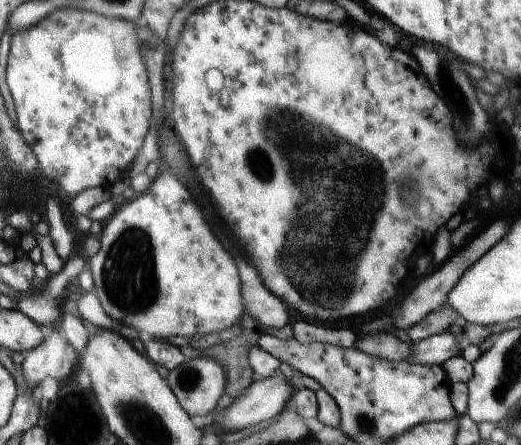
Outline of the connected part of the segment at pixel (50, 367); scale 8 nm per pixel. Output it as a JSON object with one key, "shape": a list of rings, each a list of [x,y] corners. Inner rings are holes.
{"shape":[[[46,331],[45,340],[36,349],[24,353],[21,372],[31,387],[42,384],[47,376],[53,376],[61,383],[76,364],[71,346],[62,332]]]}

